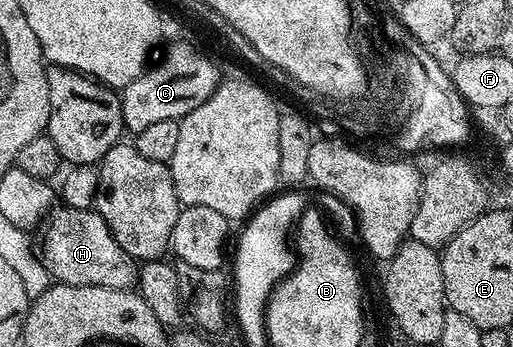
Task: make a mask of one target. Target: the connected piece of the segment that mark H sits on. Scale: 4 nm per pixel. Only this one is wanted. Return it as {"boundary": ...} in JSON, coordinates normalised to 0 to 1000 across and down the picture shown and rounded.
{"boundary":[[[111,591],[92,620],[84,663],[82,752],[109,813],[248,836],[267,810],[267,758],[234,712],[230,692],[222,692],[207,634],[199,634],[185,602],[162,605]]]}

